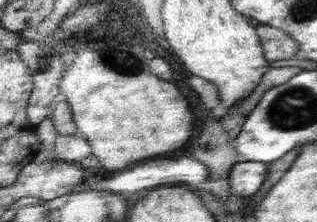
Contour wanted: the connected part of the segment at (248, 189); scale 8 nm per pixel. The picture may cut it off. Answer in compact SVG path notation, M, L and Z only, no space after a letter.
M239 162L232 166L229 184L232 194L251 198L260 191L268 175L270 163Z

